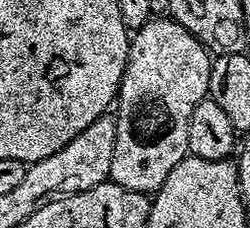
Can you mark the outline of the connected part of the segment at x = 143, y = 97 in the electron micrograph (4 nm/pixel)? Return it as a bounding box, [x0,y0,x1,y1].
[109,18,213,194]

